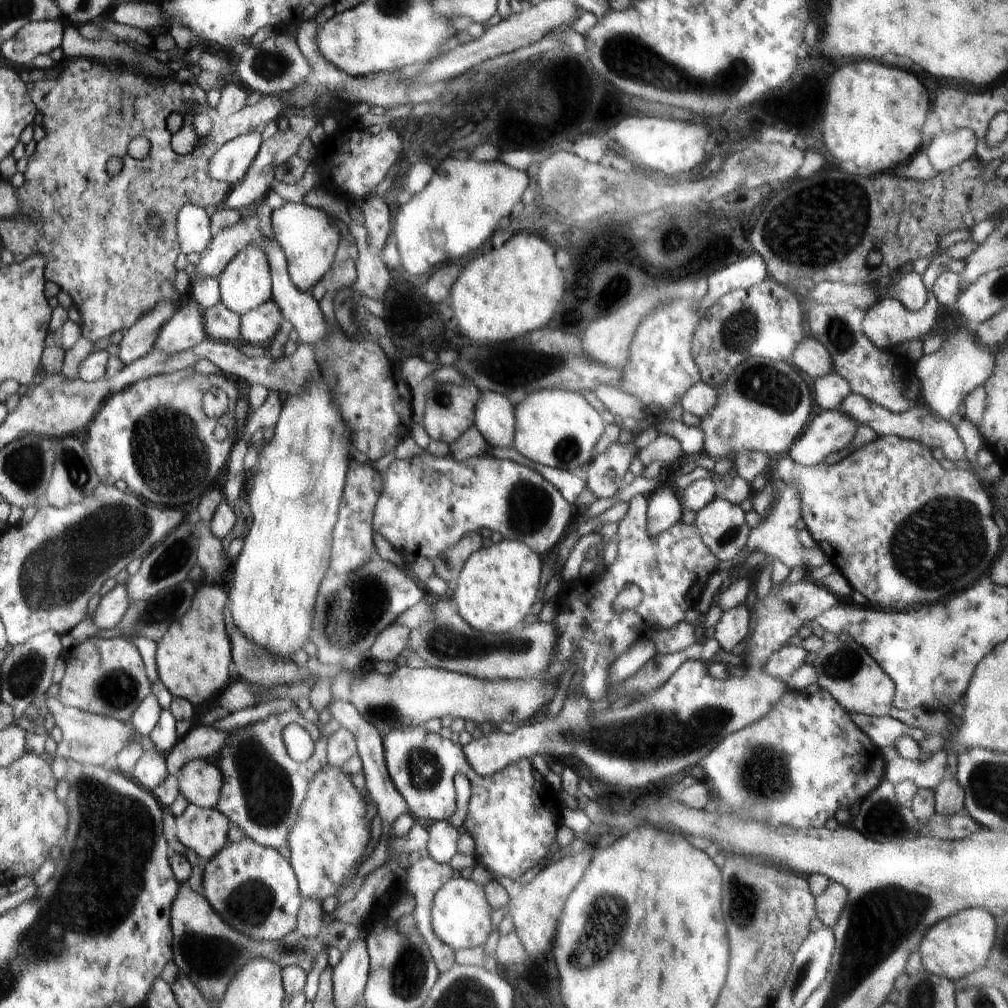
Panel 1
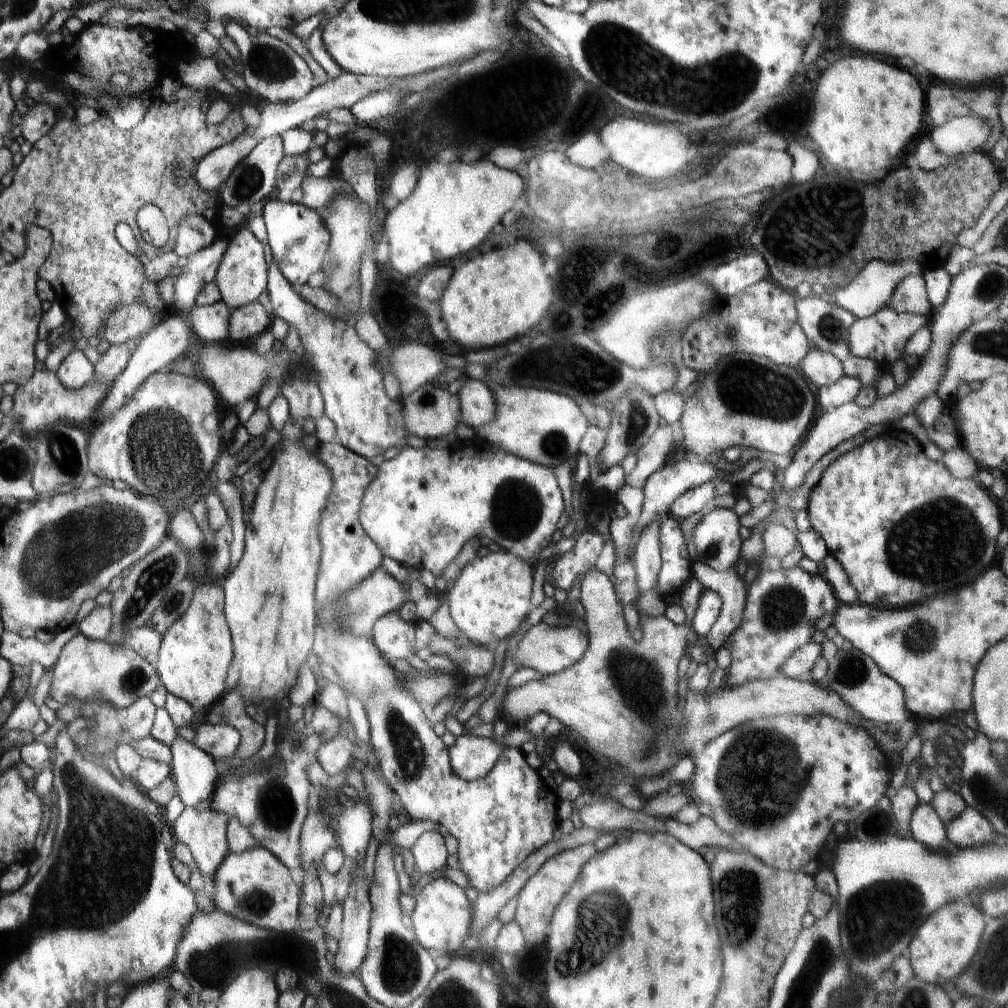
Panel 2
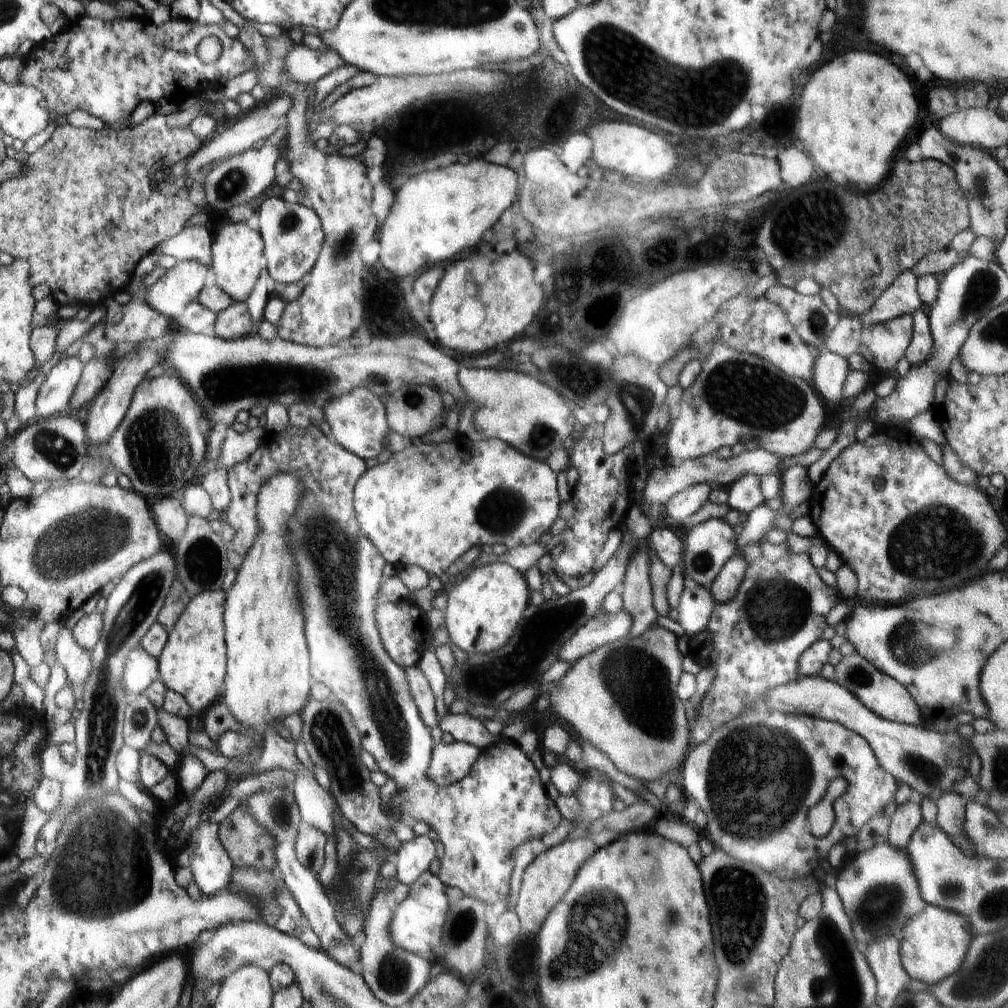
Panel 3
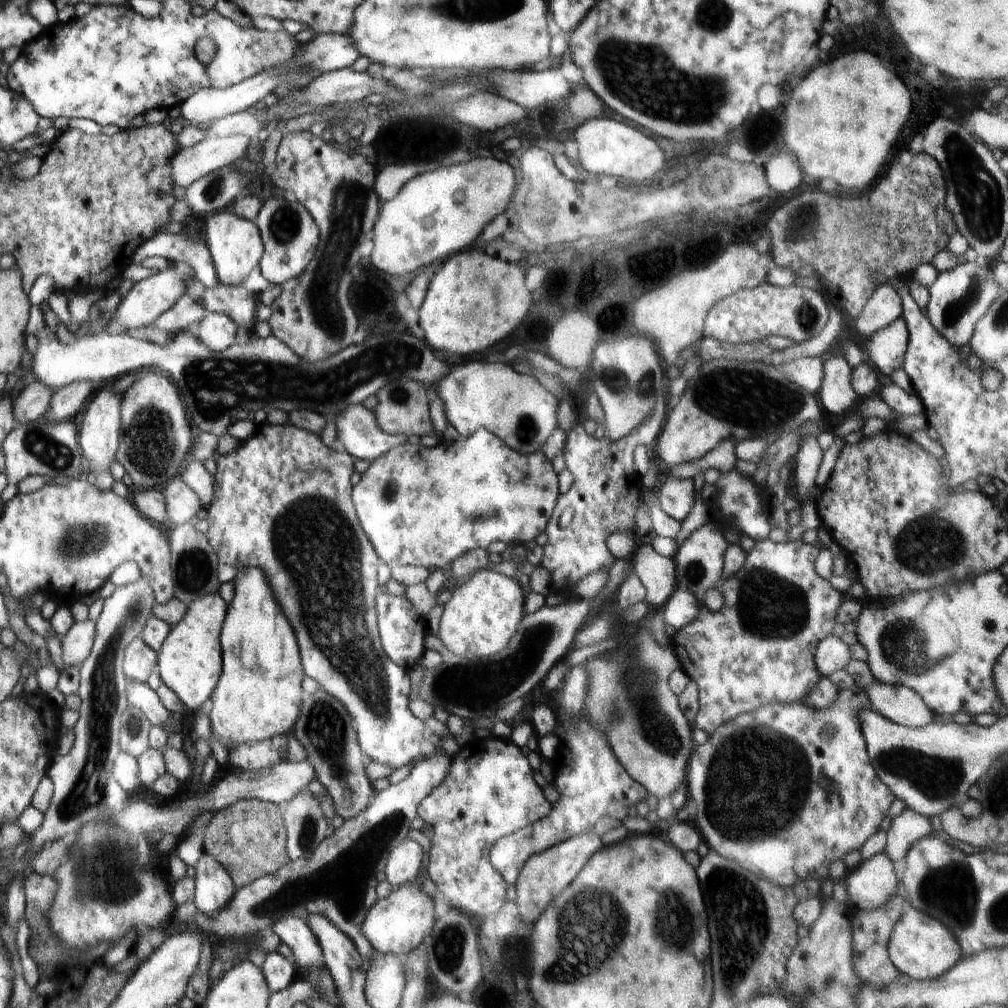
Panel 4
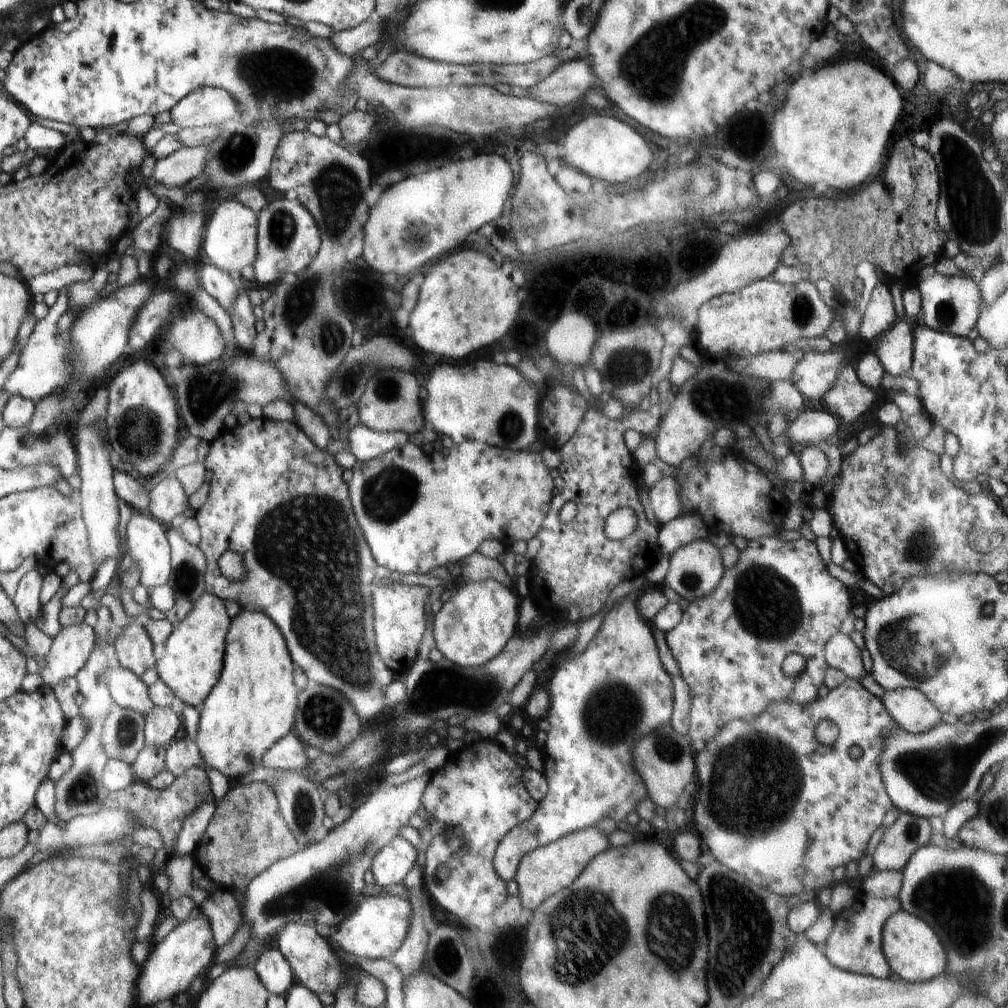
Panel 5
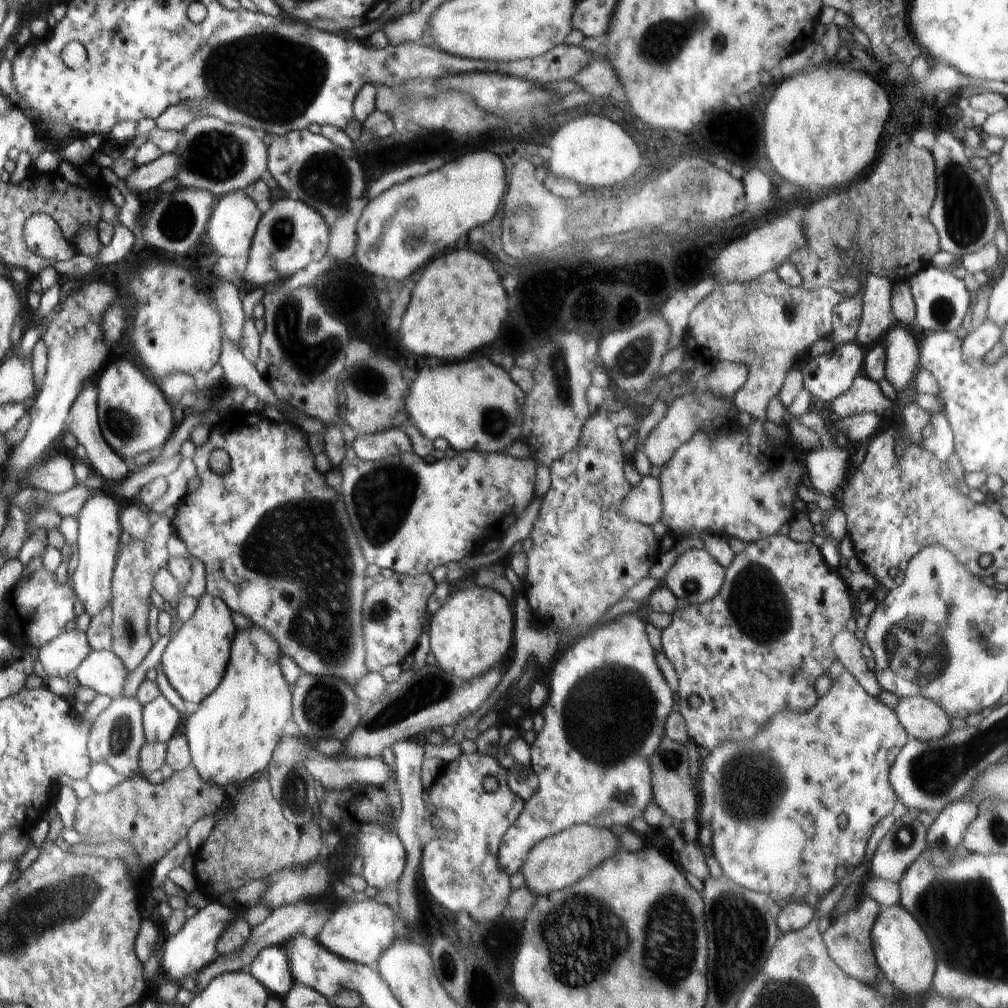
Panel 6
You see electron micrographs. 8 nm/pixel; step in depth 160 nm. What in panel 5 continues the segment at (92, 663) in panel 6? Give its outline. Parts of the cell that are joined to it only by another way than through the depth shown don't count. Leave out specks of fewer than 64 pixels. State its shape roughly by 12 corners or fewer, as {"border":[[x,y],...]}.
{"border":[[113,664],[107,683],[118,707],[146,716],[154,706],[148,687]]}

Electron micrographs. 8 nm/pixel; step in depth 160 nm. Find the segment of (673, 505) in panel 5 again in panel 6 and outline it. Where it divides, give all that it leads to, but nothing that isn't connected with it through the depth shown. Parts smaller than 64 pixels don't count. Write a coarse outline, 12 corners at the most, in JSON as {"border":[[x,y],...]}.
{"border":[[642,476],[624,499],[629,519],[651,527],[660,521],[659,478]]}

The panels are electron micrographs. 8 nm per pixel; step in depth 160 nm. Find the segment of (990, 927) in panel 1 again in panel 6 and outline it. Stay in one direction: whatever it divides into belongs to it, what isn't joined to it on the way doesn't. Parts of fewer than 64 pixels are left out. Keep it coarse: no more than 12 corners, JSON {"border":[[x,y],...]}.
{"border":[[901,904],[881,907],[871,939],[894,988],[928,993],[935,952]]}

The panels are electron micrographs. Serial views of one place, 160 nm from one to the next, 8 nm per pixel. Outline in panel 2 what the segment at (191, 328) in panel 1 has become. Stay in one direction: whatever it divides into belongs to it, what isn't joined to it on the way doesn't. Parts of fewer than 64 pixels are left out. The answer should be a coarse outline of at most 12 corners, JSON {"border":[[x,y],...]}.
{"border":[[164,315],[137,342],[95,420],[116,415],[186,350],[190,328]]}

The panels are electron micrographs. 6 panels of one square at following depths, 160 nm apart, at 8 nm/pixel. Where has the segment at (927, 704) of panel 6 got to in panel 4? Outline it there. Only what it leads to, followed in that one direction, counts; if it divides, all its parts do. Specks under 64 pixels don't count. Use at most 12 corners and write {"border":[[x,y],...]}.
{"border":[[875,680],[864,690],[870,708],[916,728],[934,712],[907,686]]}

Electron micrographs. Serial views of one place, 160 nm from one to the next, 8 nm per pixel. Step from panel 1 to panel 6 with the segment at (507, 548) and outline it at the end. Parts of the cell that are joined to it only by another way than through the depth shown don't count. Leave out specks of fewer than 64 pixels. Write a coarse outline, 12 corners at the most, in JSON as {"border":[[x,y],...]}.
{"border":[[497,590],[448,596],[427,622],[440,668],[500,665],[514,617]]}

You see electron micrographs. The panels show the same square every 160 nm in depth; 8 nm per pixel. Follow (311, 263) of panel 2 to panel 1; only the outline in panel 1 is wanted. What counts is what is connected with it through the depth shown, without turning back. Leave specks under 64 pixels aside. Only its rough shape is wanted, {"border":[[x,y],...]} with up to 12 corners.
{"border":[[303,202],[272,212],[292,283],[309,292],[341,238],[332,216]]}

